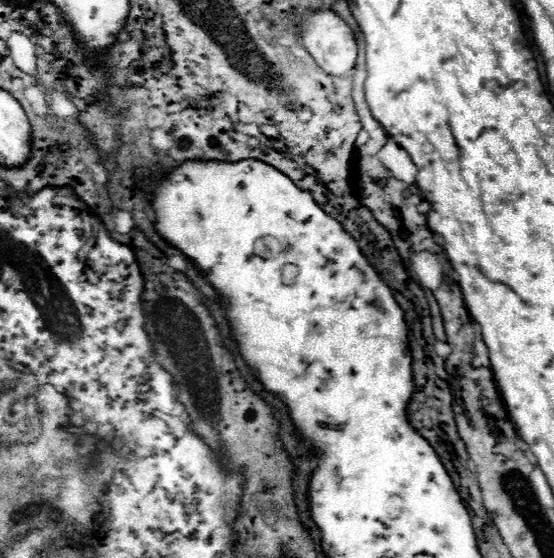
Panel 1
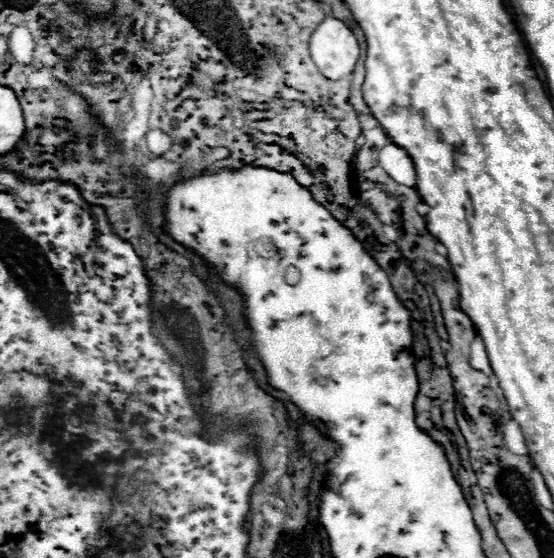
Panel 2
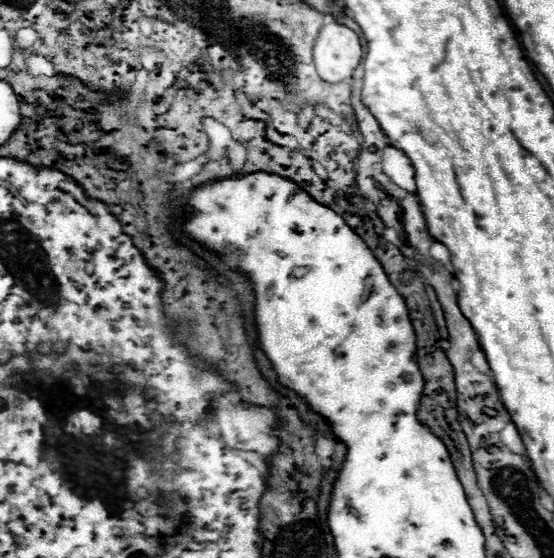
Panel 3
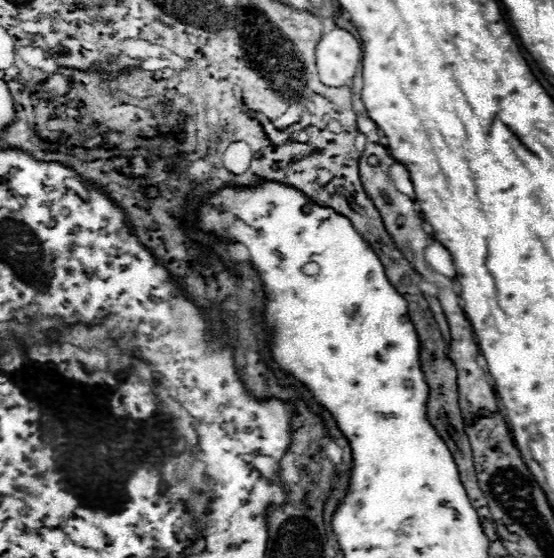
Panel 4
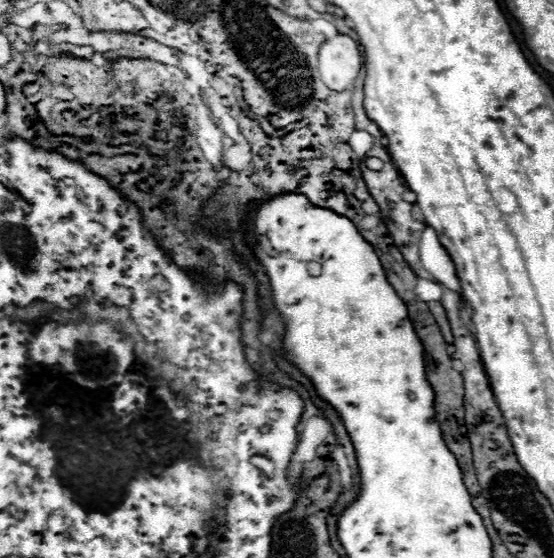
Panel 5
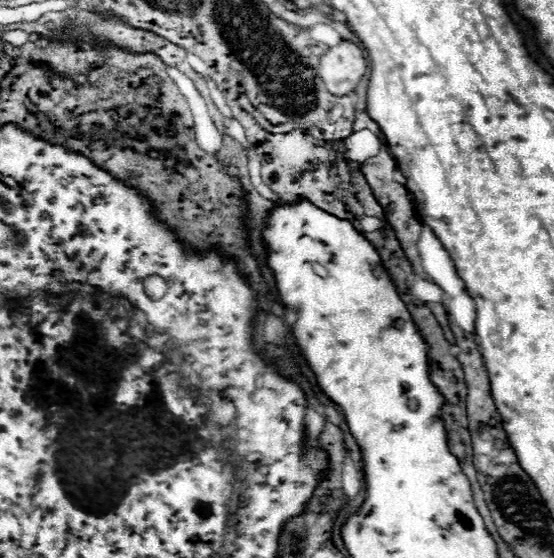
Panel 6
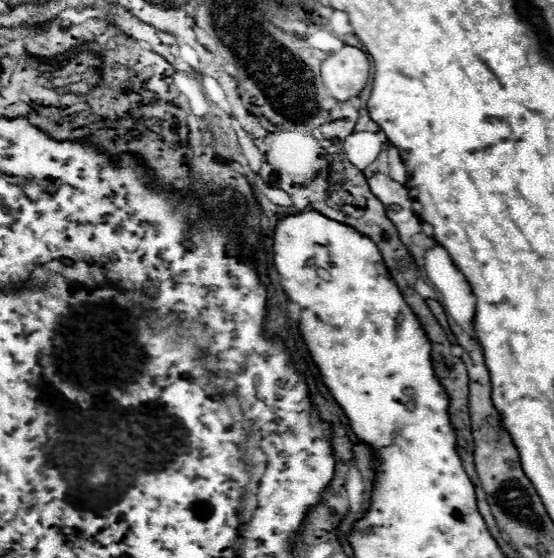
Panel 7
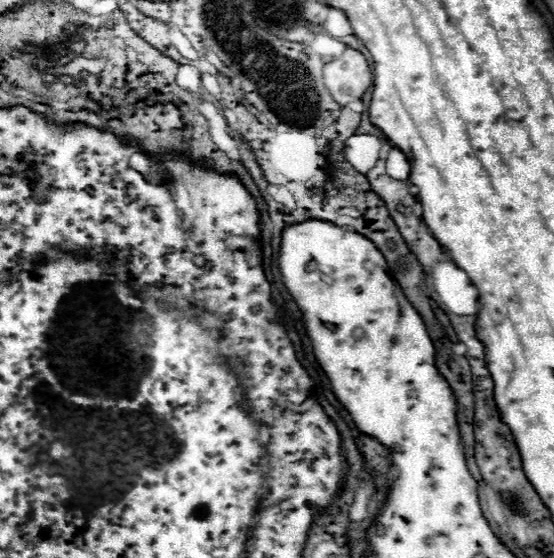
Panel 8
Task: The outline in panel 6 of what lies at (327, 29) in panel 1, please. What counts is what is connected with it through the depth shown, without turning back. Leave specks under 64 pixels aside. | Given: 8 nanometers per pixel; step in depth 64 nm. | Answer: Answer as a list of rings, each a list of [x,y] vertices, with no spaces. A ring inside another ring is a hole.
[[[342,40],[320,58],[318,72],[330,94],[348,96],[356,90],[366,68],[368,64],[362,50],[356,44]]]

